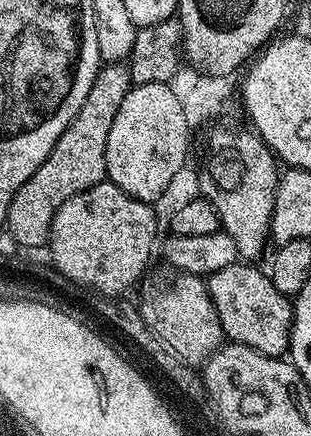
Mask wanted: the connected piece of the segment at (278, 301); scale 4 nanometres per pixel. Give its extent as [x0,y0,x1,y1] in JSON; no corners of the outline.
[206,263,295,357]

